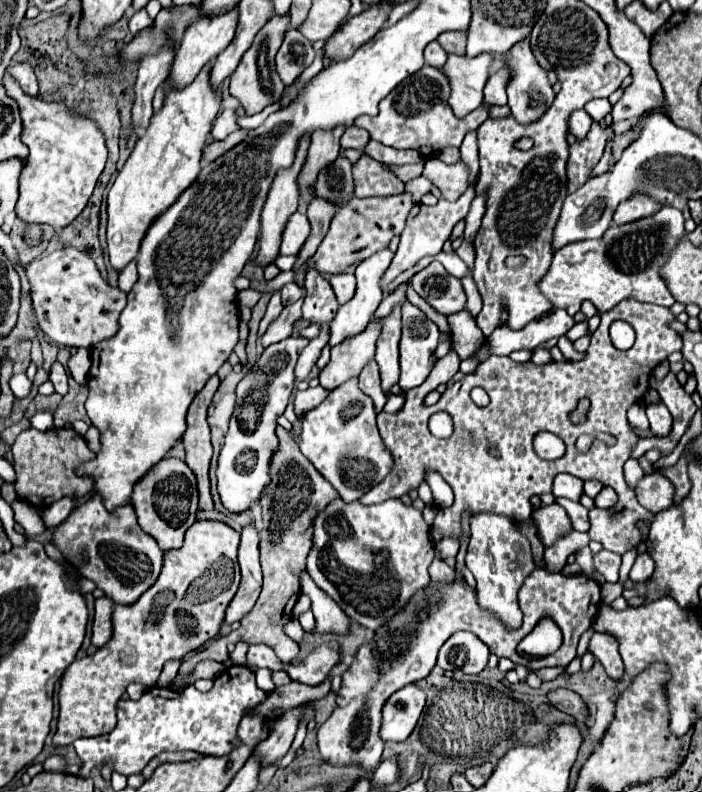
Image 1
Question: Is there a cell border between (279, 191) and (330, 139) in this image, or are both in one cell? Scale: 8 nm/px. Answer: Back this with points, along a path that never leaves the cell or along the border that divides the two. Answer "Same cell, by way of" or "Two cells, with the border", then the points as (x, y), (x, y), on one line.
Two cells, with the border (300, 197), (298, 178), (306, 163), (306, 158), (310, 147), (309, 135)

